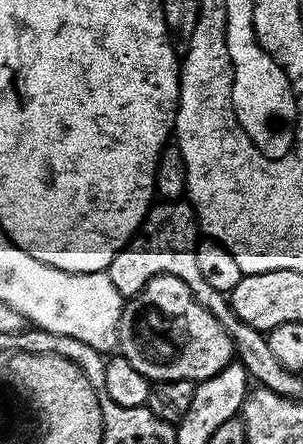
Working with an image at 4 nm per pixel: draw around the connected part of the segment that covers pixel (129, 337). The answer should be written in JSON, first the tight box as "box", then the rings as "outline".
{"box":[118,274,234,382],"outline":[[[170,274],[150,278],[144,289],[125,303],[120,316],[118,352],[149,382],[199,382],[218,374],[234,360],[232,339],[222,322],[198,303],[182,278]]]}

